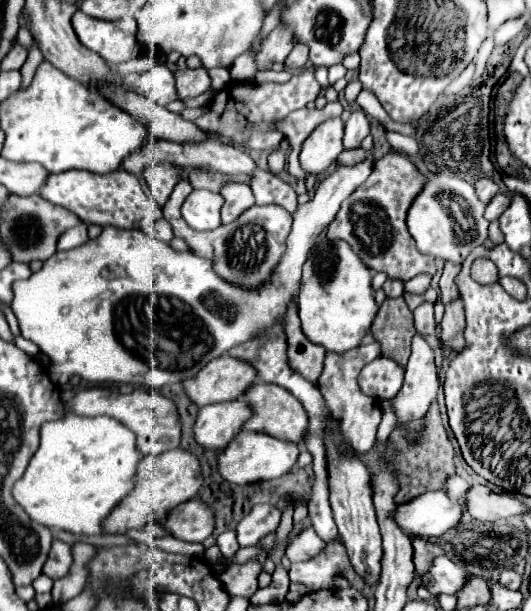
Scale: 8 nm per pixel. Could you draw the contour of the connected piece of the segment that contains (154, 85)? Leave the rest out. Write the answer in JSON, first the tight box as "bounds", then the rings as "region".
{"bounds":[124,66,178,106],"region":[[[154,66],[146,74],[136,74],[136,76],[124,76],[128,84],[134,88],[142,86],[142,92],[160,106],[166,106],[178,98],[176,94],[176,80],[174,74],[166,66]]]}

